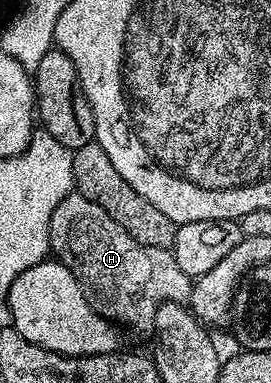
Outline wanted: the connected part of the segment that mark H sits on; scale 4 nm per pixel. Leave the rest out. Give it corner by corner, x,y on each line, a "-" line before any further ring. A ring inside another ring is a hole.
78,192
65,196
53,212
51,250
77,276
95,311
112,324
124,322
135,330
150,331
161,304
190,299
193,279
177,268
170,249
149,248
133,240
105,208
85,200

